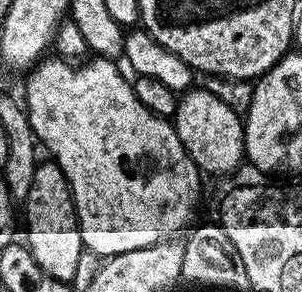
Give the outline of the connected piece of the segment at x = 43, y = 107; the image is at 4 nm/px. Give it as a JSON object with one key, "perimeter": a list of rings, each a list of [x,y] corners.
{"perimeter":[[[61,57],[50,58],[35,63],[25,76],[24,108],[35,140],[54,154],[53,162],[70,183],[83,248],[89,254],[109,257],[177,236],[174,234],[189,221],[198,203],[200,172],[175,133],[173,122],[140,105],[133,82],[122,76],[123,68],[118,68],[113,58],[90,57],[77,65]]]}

